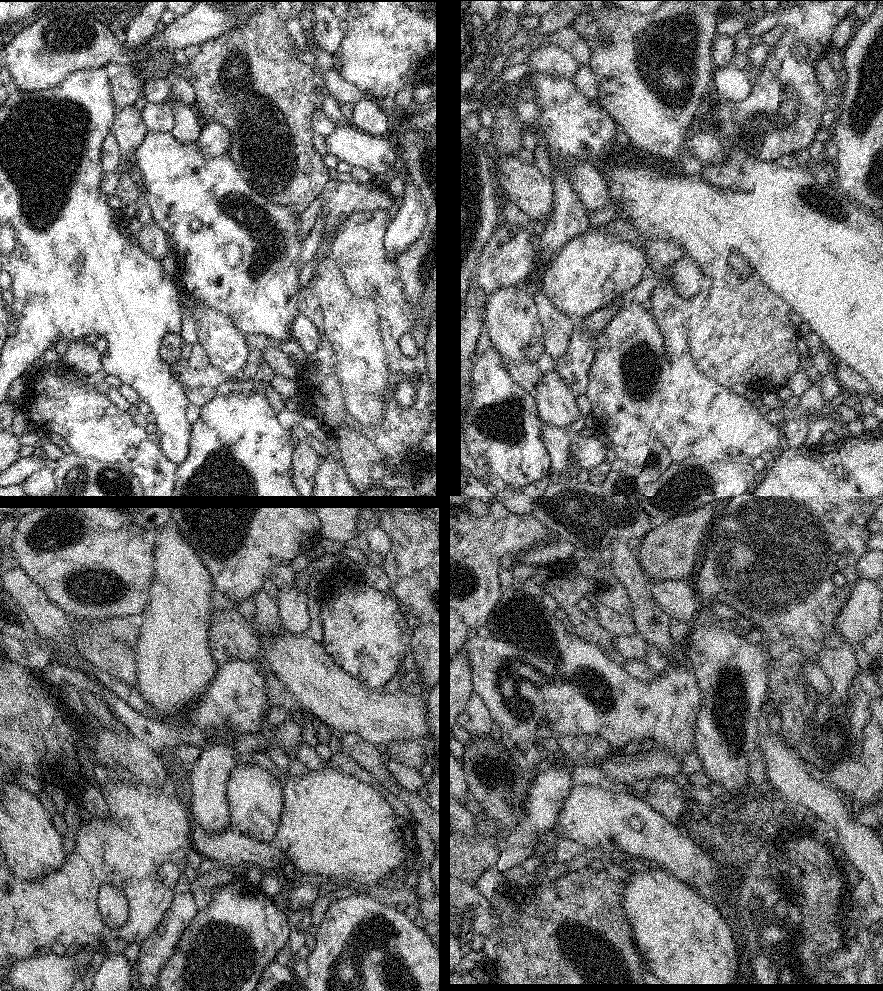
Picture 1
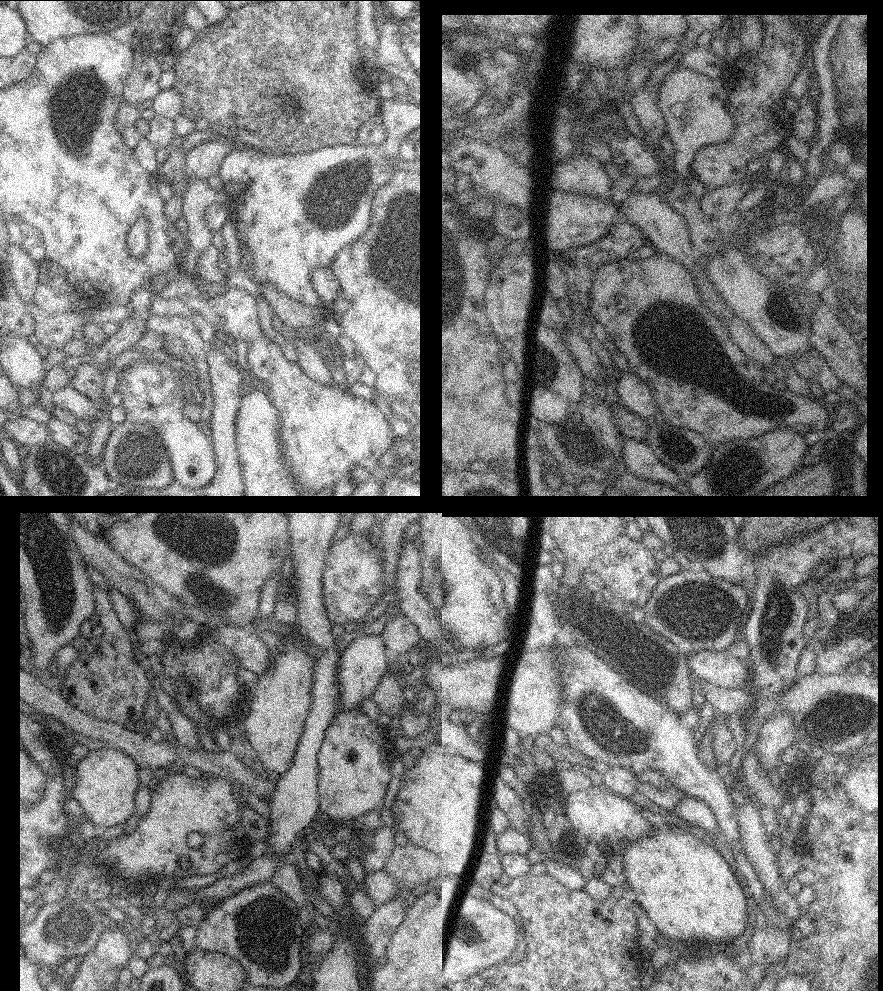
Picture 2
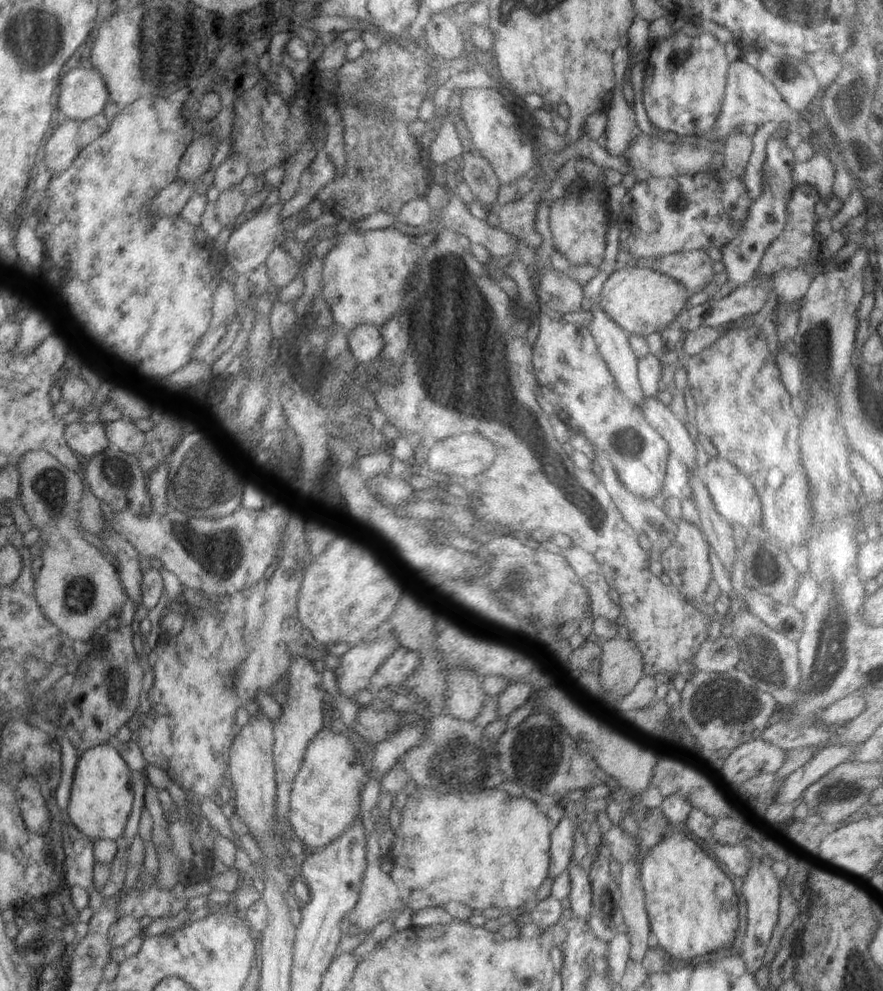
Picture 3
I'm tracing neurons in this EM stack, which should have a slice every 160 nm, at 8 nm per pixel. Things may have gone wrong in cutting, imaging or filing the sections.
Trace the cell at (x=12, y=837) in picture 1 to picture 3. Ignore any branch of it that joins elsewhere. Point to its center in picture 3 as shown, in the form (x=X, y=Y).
(x=102, y=790)

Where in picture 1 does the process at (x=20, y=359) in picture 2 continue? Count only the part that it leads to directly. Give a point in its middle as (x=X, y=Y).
(x=2, y=452)

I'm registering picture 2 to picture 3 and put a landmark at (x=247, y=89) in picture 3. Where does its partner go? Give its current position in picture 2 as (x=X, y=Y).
(x=174, y=39)

